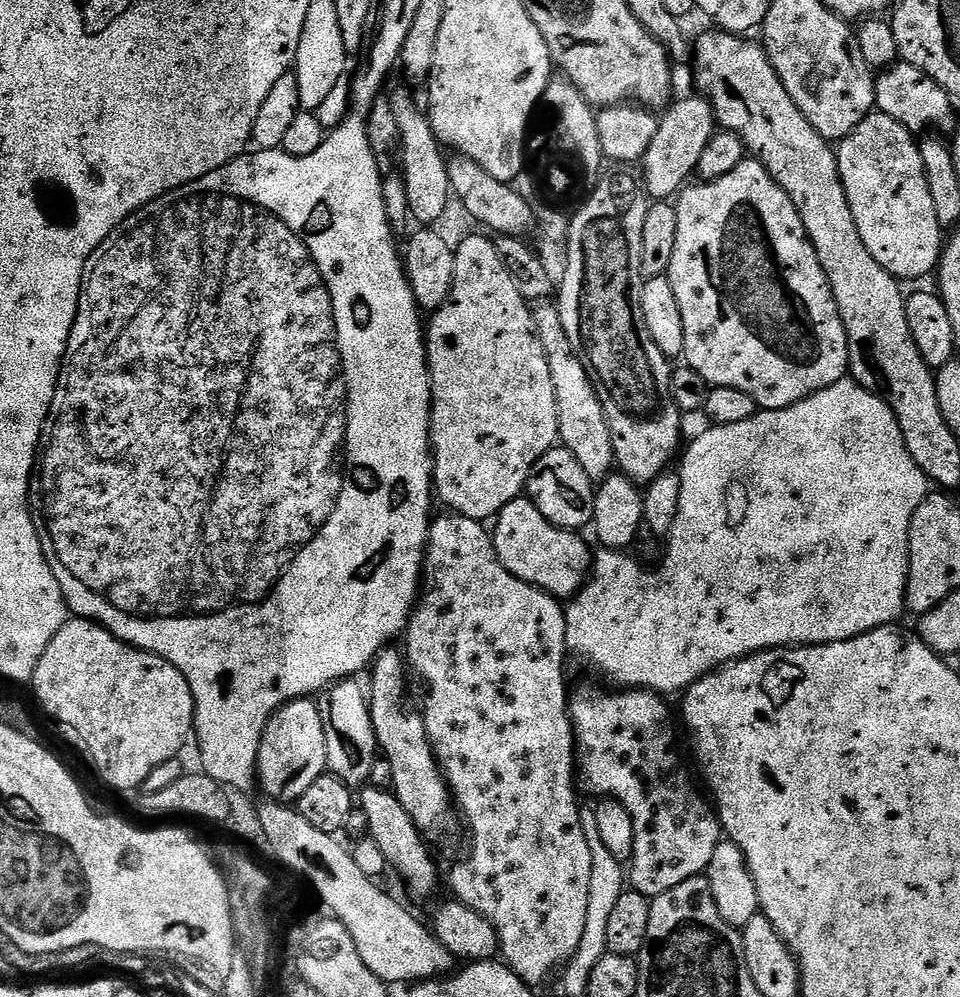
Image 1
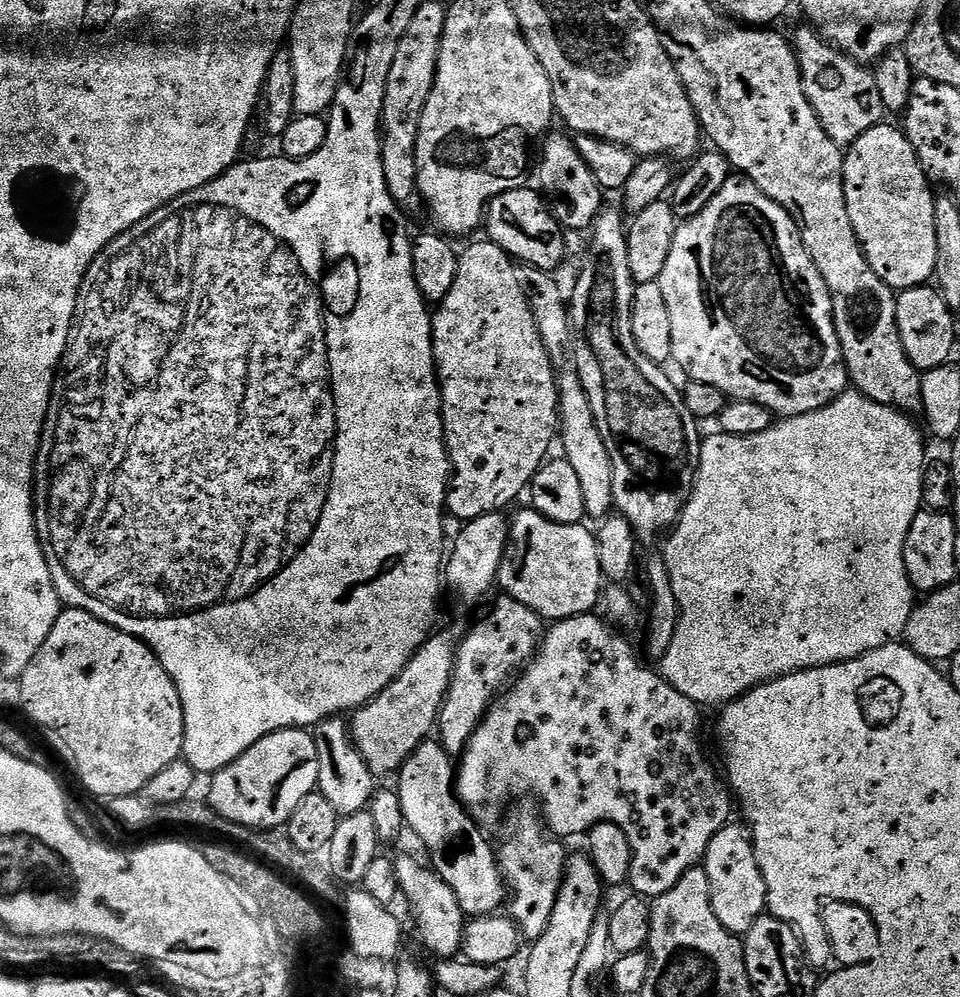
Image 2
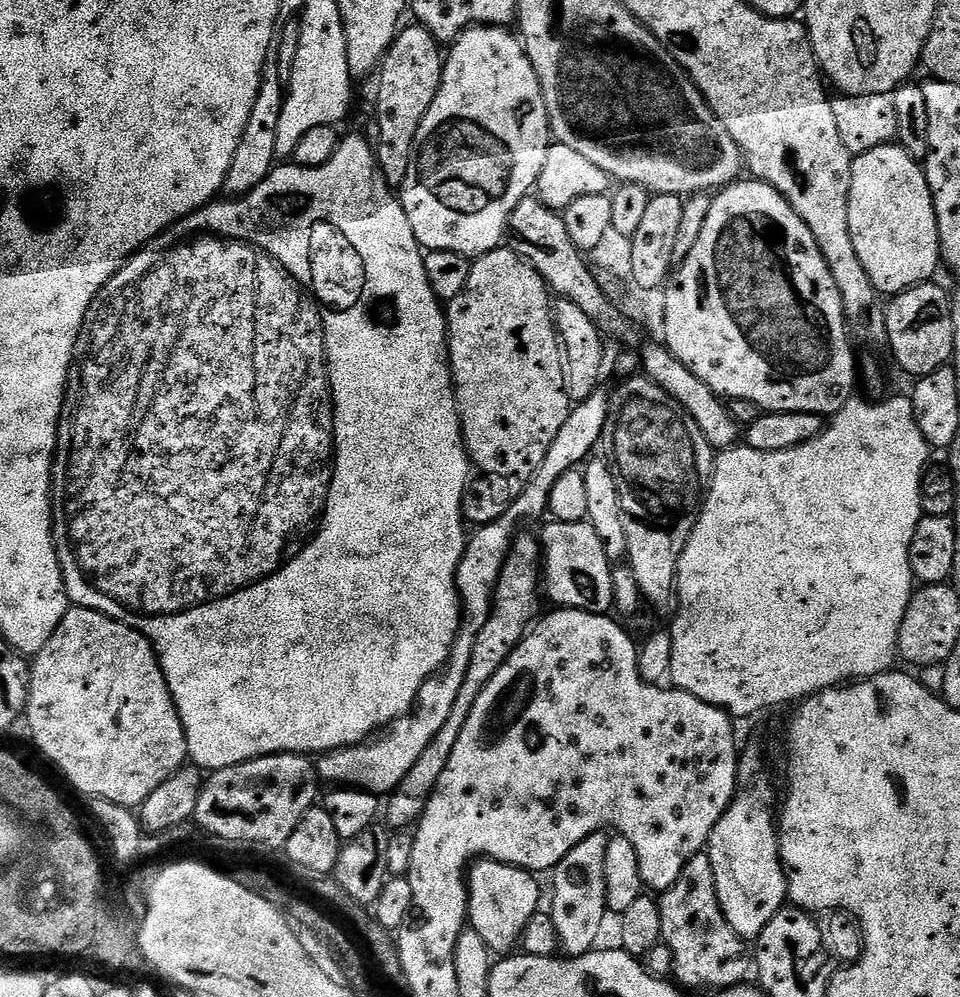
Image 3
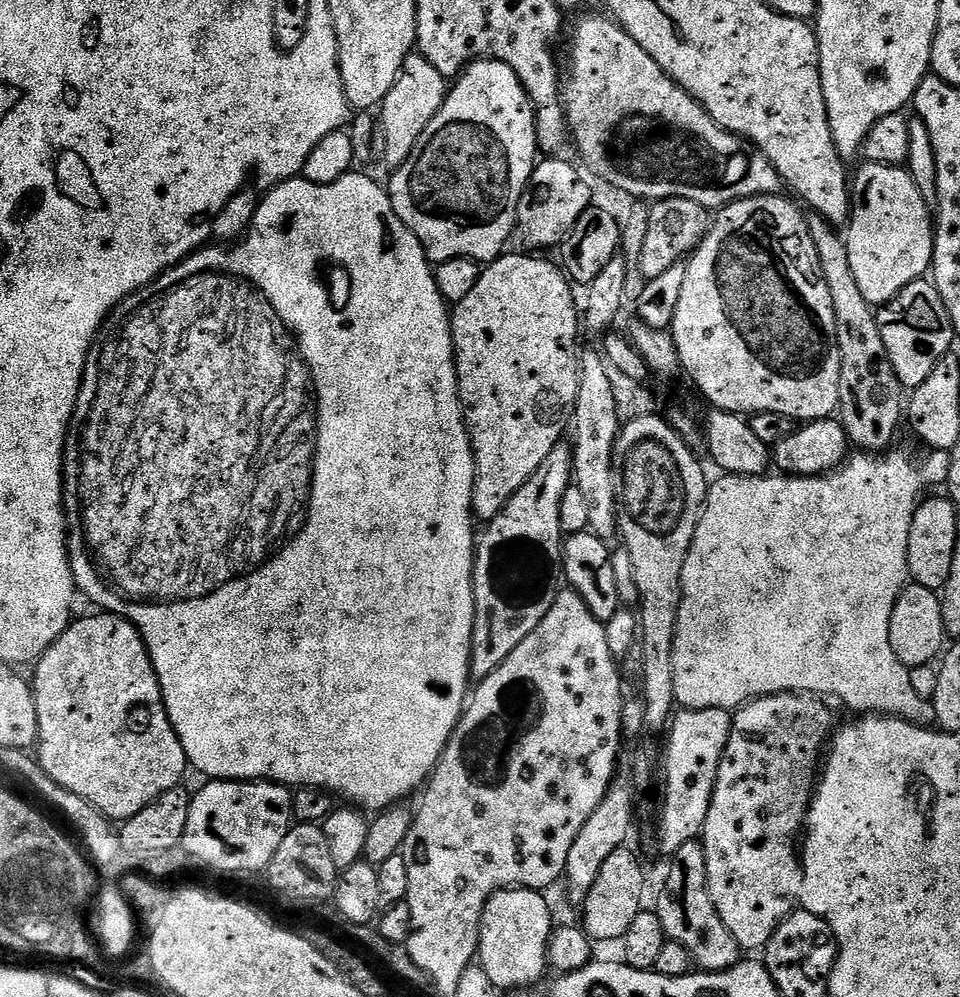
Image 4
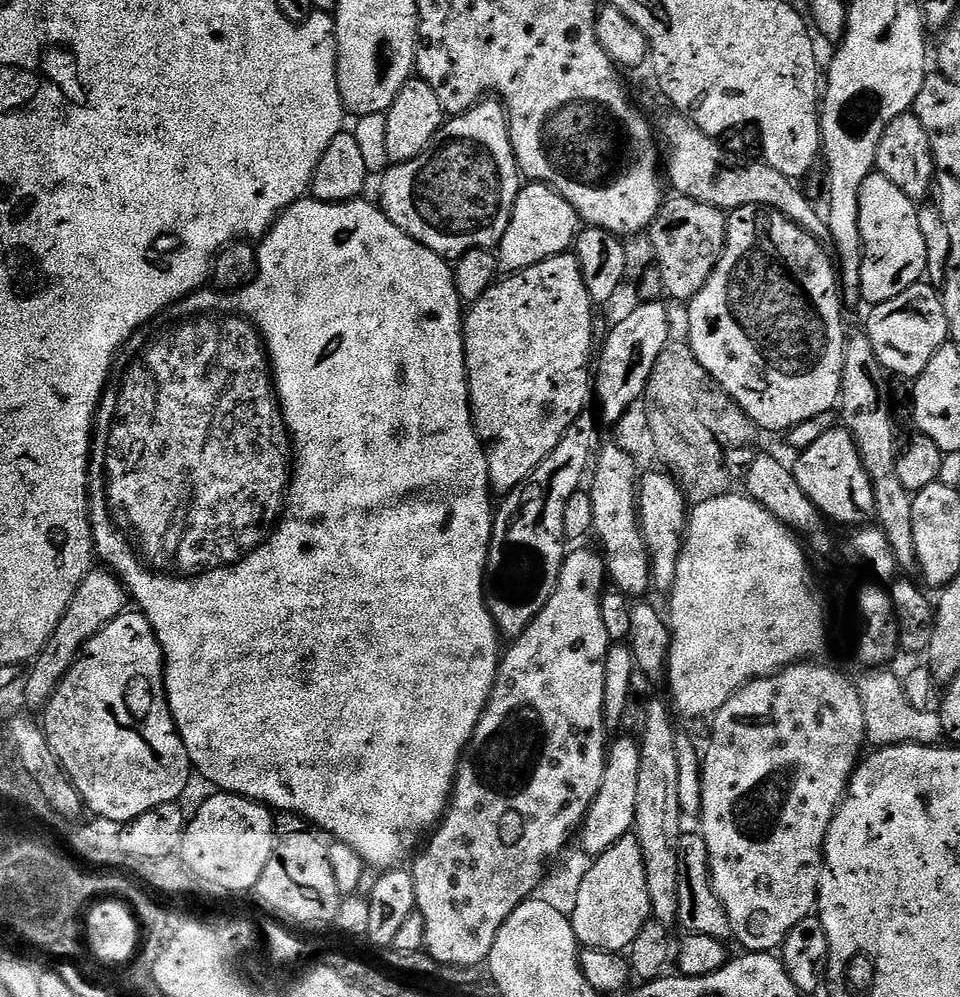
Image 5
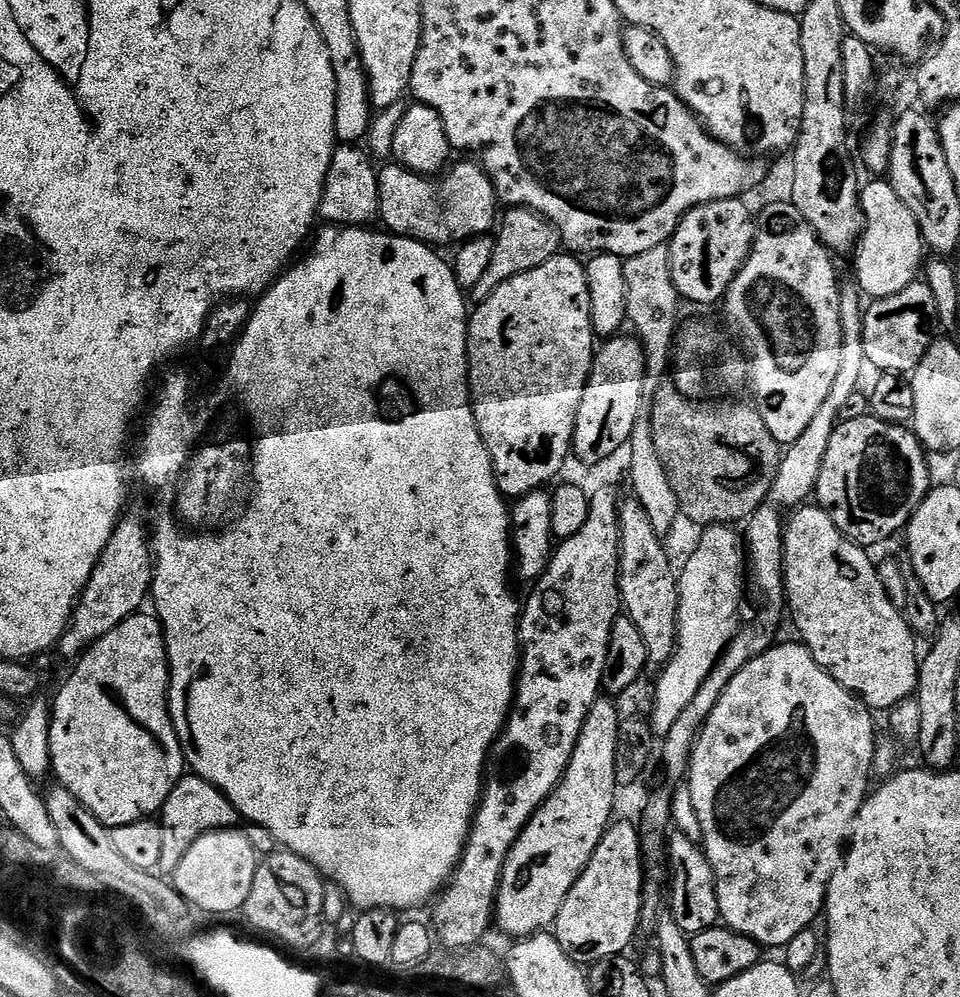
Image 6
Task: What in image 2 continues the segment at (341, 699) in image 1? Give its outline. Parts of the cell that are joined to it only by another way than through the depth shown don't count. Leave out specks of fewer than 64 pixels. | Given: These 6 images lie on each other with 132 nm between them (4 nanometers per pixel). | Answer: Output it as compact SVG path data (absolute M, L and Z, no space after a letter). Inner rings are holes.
M340 716L324 720L317 725L314 735L319 756L319 792L329 799L330 806L341 818L365 811L371 805L378 782L353 743L347 721Z

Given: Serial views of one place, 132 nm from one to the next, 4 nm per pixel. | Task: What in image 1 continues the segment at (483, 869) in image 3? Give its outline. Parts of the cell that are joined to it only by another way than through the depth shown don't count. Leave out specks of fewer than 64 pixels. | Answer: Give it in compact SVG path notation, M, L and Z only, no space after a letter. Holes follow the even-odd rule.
M396 646L385 648L371 666L370 705L374 734L383 759L388 760L390 770L393 771L391 791L395 792L398 802L406 806L406 814L410 814L416 829L428 838L452 836L456 832L456 820L458 824L452 793L444 773L440 771L440 763L432 753L432 743L426 734L423 715L417 709L415 712L404 701L404 691L408 688L404 681L404 668L406 672L405 657Z

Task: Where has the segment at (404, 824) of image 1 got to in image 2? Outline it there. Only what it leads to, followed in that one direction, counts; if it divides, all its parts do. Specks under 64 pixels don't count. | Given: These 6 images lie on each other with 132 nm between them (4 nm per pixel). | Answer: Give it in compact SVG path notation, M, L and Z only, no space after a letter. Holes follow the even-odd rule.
M412 856L395 857L396 873L400 882L400 896L408 899L412 912L416 915L416 926L424 944L436 955L436 958L456 958L464 947L464 926L466 917L458 898L450 886L439 876L435 868L415 860Z

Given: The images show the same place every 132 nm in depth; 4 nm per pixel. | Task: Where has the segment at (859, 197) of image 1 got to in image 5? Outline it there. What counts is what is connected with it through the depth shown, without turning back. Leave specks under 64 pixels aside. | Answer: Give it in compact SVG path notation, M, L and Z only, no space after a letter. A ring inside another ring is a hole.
M873 171L860 187L860 233L864 243L860 294L865 305L890 302L890 298L898 298L902 290L925 279L926 238L918 226L917 201L902 194L890 178L878 171Z

